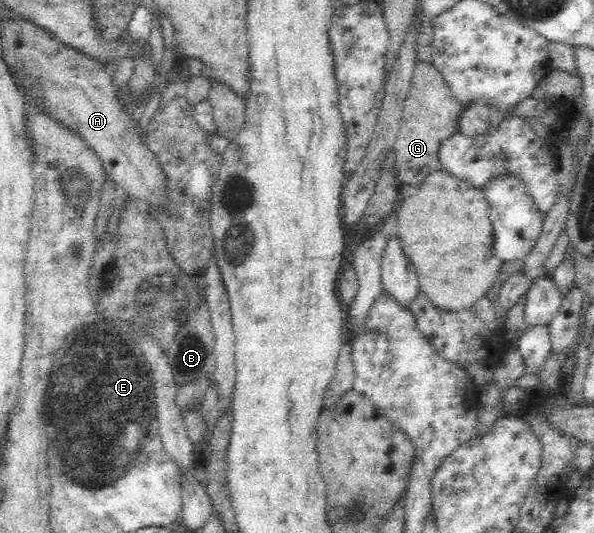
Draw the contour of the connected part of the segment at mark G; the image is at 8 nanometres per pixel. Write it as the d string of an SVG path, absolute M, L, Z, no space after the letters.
M416 62L403 99L400 127L396 133L396 175L404 189L414 188L431 171L442 167L439 150L442 141L460 131L464 107L452 95L441 74L432 64Z

